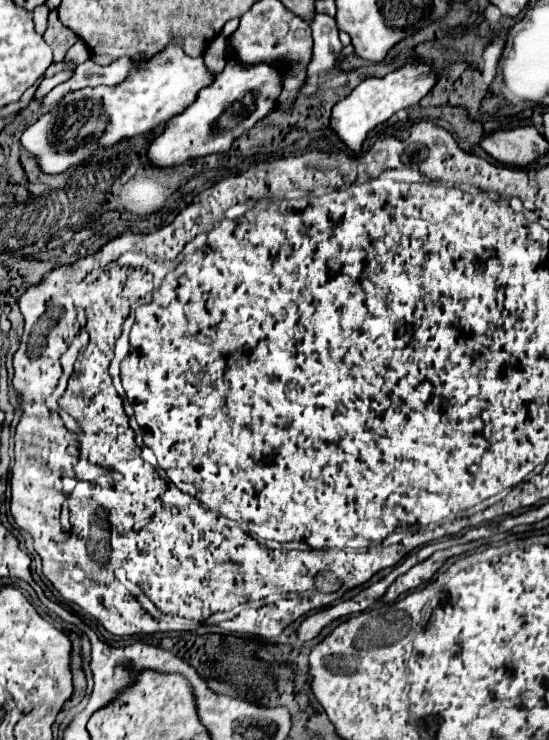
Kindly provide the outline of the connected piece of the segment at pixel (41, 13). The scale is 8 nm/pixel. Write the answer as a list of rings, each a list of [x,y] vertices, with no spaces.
[[[39,5],[35,11],[33,11],[33,21],[35,21],[35,29],[39,33],[45,33],[47,29],[47,17],[49,17],[49,9],[45,5]]]

